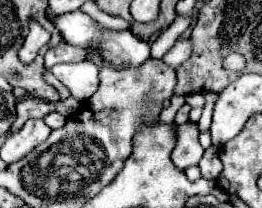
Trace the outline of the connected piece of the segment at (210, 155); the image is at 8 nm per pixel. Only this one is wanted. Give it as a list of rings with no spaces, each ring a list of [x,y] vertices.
[[[210,147],[204,151],[204,157],[200,161],[200,169],[202,169],[202,177],[204,179],[210,179],[210,181],[216,181],[216,177],[220,175],[222,171],[222,163],[218,159],[218,149],[216,147]]]

